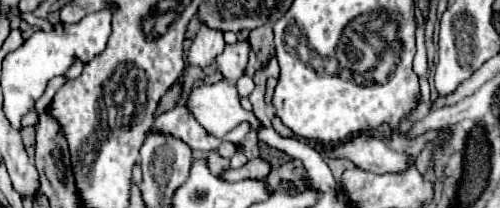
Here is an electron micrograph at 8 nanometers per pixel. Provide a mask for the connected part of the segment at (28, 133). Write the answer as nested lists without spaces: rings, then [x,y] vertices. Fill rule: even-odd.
[[[26,126],[26,128],[20,130],[22,140],[24,140],[24,146],[26,146],[26,152],[28,152],[30,158],[34,158],[34,132],[36,132],[34,126]]]

